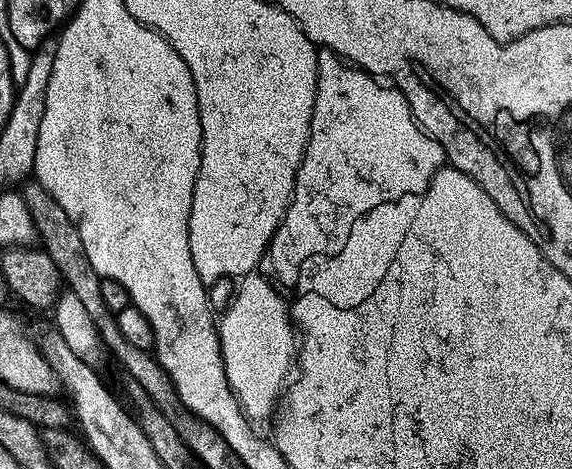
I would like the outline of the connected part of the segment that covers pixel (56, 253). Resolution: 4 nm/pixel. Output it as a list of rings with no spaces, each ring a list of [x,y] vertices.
[[[38,181],[29,182],[23,188],[22,194],[36,222],[36,229],[39,238],[42,240],[43,248],[48,252],[48,255],[60,270],[67,290],[82,301],[84,308],[86,308],[88,314],[94,320],[101,341],[105,345],[105,350],[111,356],[112,354],[116,355],[117,359],[123,363],[125,369],[135,377],[136,380],[134,381],[137,384],[145,384],[146,375],[148,374],[152,377],[159,376],[160,366],[156,357],[132,345],[122,335],[115,312],[112,312],[105,305],[105,301],[102,299],[102,277],[94,269],[94,265],[90,265],[90,257],[86,257],[86,249],[82,245],[82,237],[78,233],[75,222],[66,213],[66,209],[62,209],[62,205]]]

